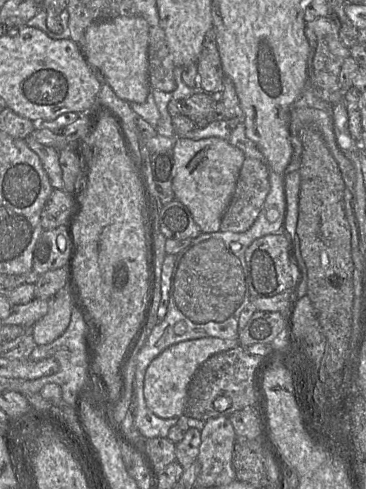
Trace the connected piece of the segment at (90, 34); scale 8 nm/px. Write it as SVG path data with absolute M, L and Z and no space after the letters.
M117 16L100 20L87 27L80 46L88 64L102 75L115 94L128 103L142 104L150 91L149 26L141 16Z

